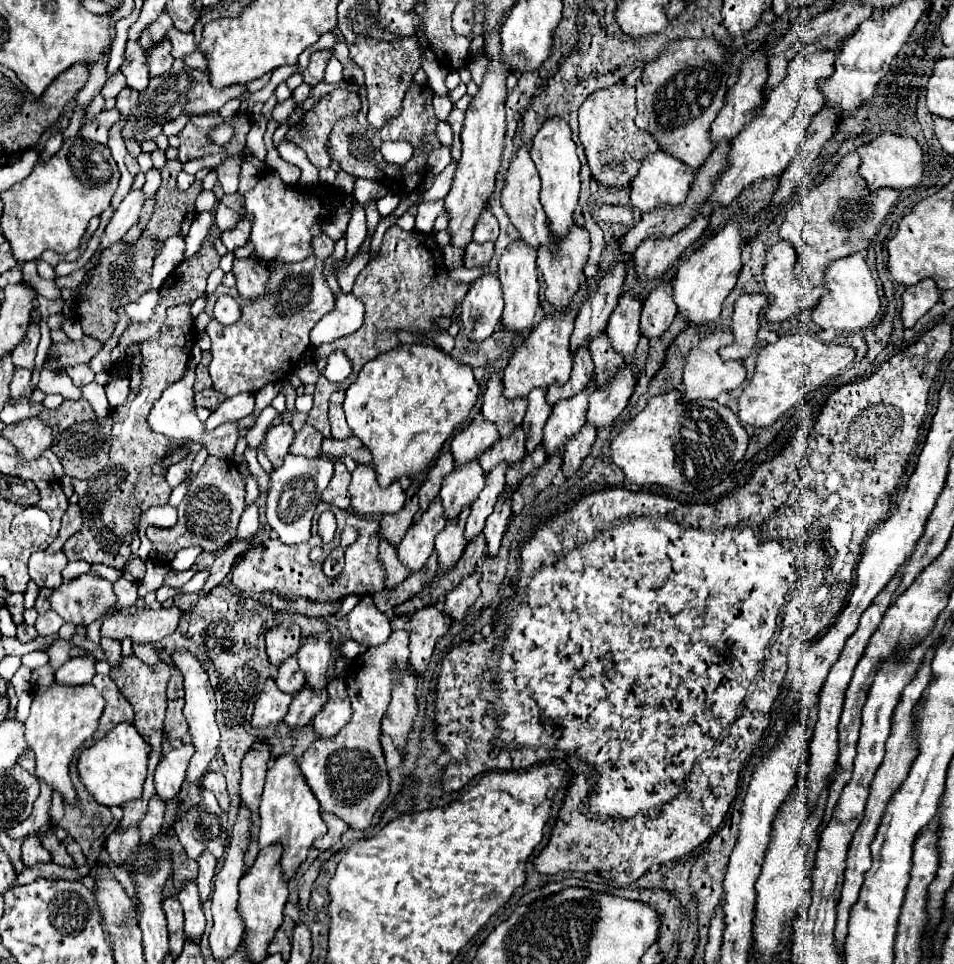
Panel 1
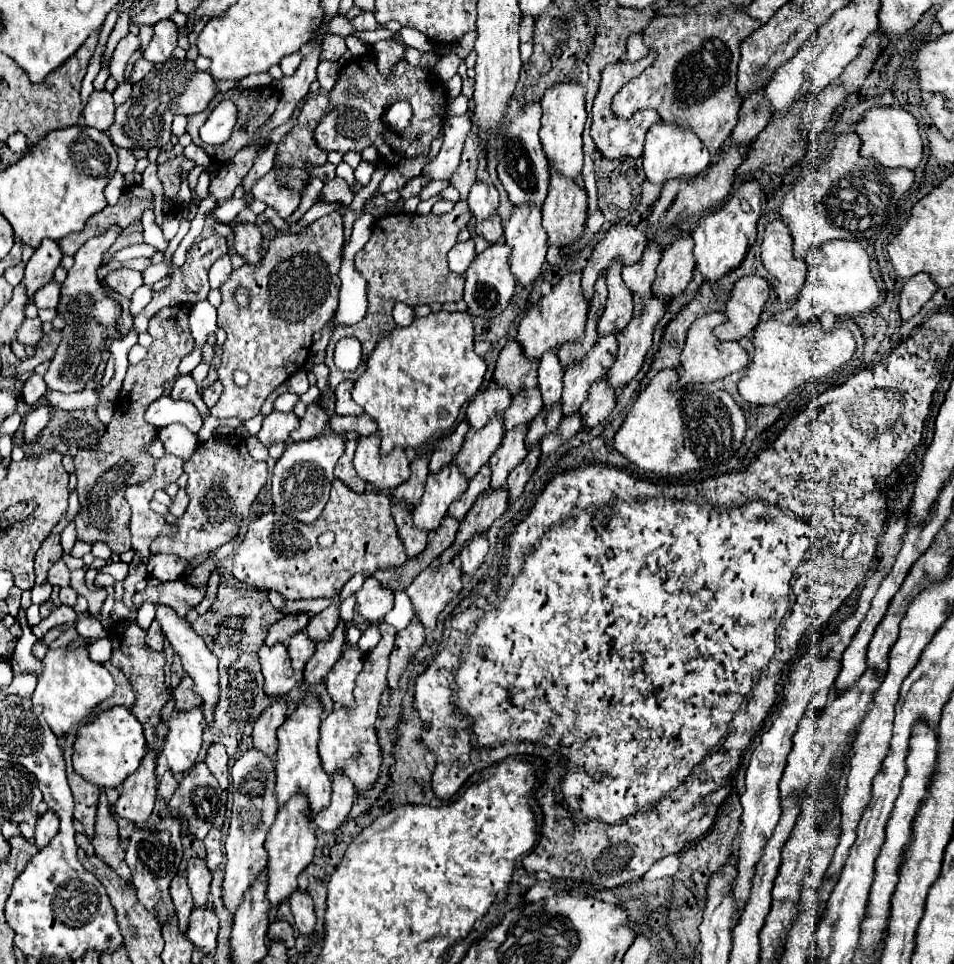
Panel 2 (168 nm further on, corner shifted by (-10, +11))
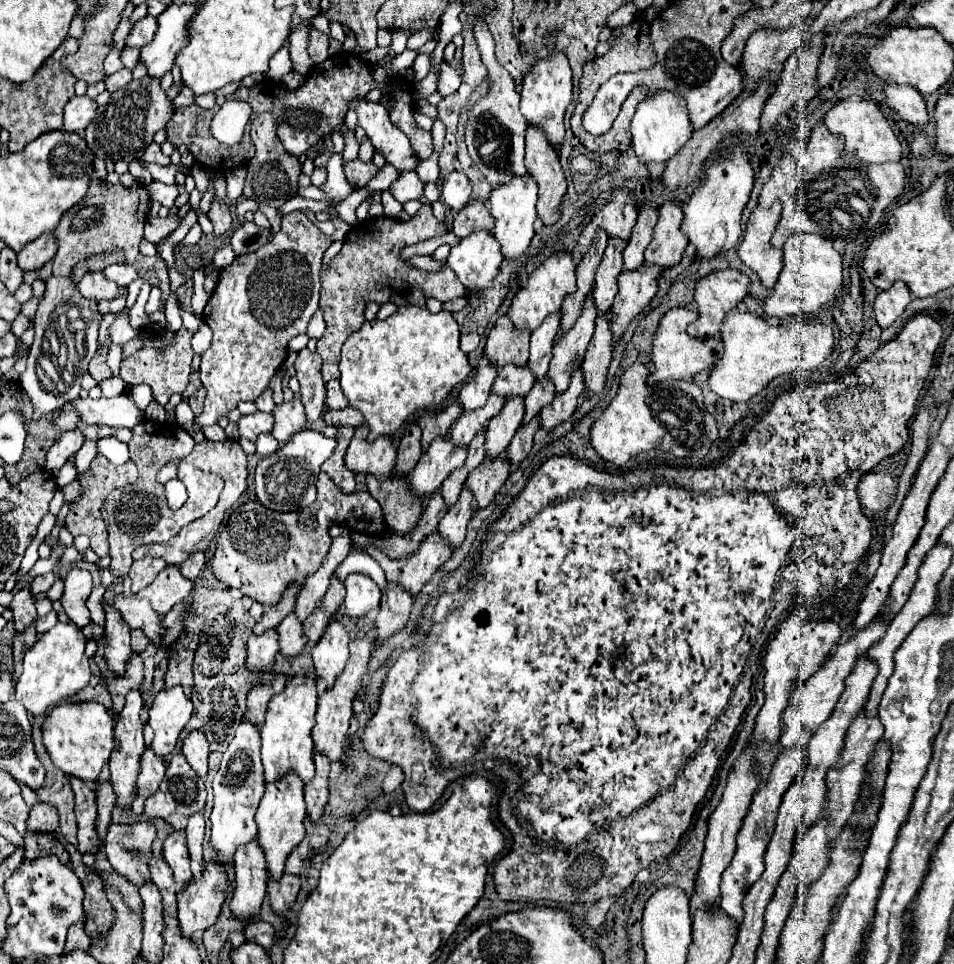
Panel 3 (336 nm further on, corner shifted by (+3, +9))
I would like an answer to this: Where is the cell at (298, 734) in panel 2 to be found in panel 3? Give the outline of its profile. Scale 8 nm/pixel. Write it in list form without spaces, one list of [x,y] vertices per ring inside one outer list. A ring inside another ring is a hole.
[[[294,675],[288,679],[286,687],[282,693],[274,695],[268,703],[266,711],[266,721],[260,729],[262,735],[262,747],[260,747],[260,757],[264,765],[264,775],[266,781],[276,781],[284,777],[290,769],[296,771],[304,783],[308,783],[314,775],[314,745],[310,731],[314,727],[314,713],[316,713],[316,681],[306,675]]]

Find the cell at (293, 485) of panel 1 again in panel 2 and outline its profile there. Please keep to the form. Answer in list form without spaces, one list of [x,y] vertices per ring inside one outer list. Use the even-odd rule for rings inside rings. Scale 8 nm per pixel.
[[[337,433],[319,435],[309,441],[287,443],[281,459],[273,469],[273,479],[271,479],[271,495],[275,507],[279,507],[285,515],[305,525],[317,521],[317,517],[321,517],[321,511],[329,501],[331,481],[335,479],[333,469],[343,451],[345,451],[345,439]]]

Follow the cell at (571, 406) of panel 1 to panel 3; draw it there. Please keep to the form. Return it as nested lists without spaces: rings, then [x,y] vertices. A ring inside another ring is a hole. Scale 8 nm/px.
[[[592,293],[586,297],[580,317],[572,325],[570,331],[564,333],[564,337],[554,345],[554,357],[550,361],[550,371],[548,377],[552,377],[556,385],[556,393],[566,391],[568,381],[572,377],[572,369],[584,359],[586,347],[592,339],[594,333],[594,319],[598,311],[592,299]]]

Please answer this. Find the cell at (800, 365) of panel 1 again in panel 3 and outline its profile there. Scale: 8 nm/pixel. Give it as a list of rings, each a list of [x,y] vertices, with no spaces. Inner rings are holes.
[[[732,309],[724,317],[722,331],[724,355],[712,367],[708,383],[710,389],[728,401],[748,401],[760,393],[774,377],[792,371],[812,371],[828,359],[834,345],[832,329],[820,323],[792,323],[792,325],[768,325],[762,317],[748,311]]]

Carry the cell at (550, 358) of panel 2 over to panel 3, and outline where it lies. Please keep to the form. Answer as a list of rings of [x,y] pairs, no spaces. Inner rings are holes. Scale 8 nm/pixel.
[[[558,311],[556,315],[548,315],[548,319],[544,319],[544,323],[536,331],[532,331],[528,365],[534,371],[536,379],[540,379],[548,373],[548,365],[552,359],[552,345],[560,331],[560,315],[562,315],[562,311]]]

